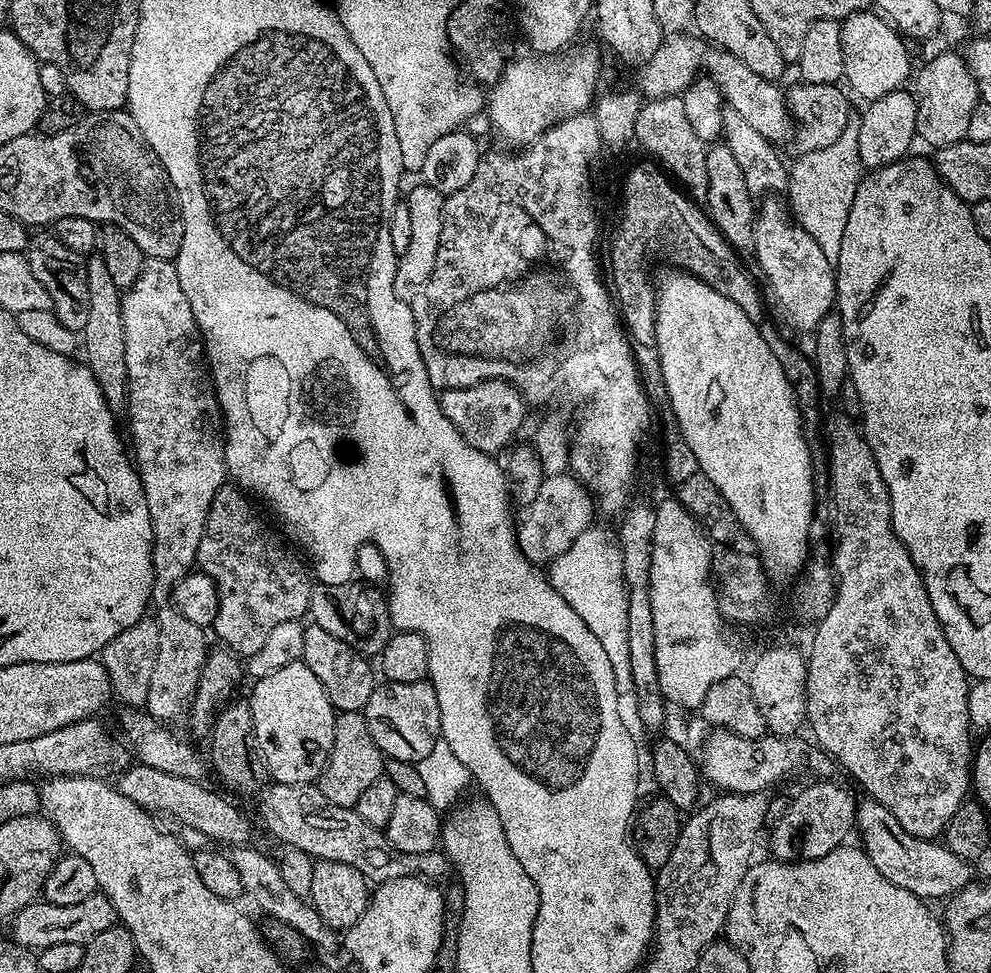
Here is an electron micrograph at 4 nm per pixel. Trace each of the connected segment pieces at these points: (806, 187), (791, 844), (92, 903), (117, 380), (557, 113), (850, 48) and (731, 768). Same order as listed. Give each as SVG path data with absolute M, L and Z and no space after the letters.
M849 122L842 138L834 142L834 146L826 146L822 150L805 152L797 155L796 161L791 161L788 174L788 187L786 189L786 203L797 222L818 242L822 254L826 258L835 261L838 253L842 251L842 234L846 234L846 218L850 218L850 206L854 206L854 194L858 190L862 179L862 165L858 158L858 127L855 123Z
M820 778L809 788L804 788L791 797L786 814L778 826L770 829L772 836L771 855L778 860L795 862L813 860L830 854L849 839L848 831L853 831L856 823L858 796L844 784L835 784L835 779Z
M97 892L73 905L57 906L45 900L35 900L22 910L16 912L11 919L11 939L30 950L49 948L63 942L78 942L86 944L95 933L101 933L112 928L118 917L113 908L112 900L103 893Z
M100 254L87 257L86 294L88 295L88 309L86 310L86 326L82 329L82 352L84 348L82 360L87 364L90 374L94 374L94 382L98 382L113 413L120 414L125 411L128 398L126 334L122 326L122 289L115 284Z
M584 48L581 52L569 51L567 54L527 54L519 60L513 58L509 60L507 66L504 67L504 73L496 79L495 84L491 85L490 91L486 96L486 116L492 119L492 124L496 127L496 132L505 140L508 146L527 146L536 141L548 128L553 128L559 124L561 120L567 120L570 116L578 116L587 113L593 107L594 101L597 99L596 83L600 80L600 56L592 48Z
M872 10L850 14L840 24L840 33L844 80L847 87L852 87L864 102L901 91L907 85L904 84L907 80L909 83L914 67L912 68L912 60L908 57L908 48L904 45L905 37L883 15Z
M716 728L707 733L706 739L699 749L699 765L705 781L717 784L720 790L731 794L733 792L768 792L771 784L779 782L783 776L796 772L808 760L807 739L800 740L799 735L773 736L765 734L747 740L727 728Z

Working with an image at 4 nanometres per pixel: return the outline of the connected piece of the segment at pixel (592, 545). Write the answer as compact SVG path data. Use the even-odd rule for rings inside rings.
M590 526L572 543L566 551L548 566L548 577L551 584L562 598L569 602L571 608L590 627L598 642L601 643L614 671L615 682L622 686L629 681L629 612L627 588L624 586L624 567L617 545L608 541L608 536L597 526Z

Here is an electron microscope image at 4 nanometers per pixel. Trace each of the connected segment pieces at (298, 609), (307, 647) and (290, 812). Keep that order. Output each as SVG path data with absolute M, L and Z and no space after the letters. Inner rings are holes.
M225 486L217 490L214 494L214 502L210 502L210 514L206 514L206 530L202 530L202 542L198 542L198 554L196 555L196 564L198 565L199 571L205 572L205 574L216 583L216 589L218 590L218 612L216 614L216 623L214 625L216 636L220 639L217 641L219 641L223 647L227 648L229 652L235 652L236 655L241 658L250 657L258 650L262 650L262 645L266 642L270 630L274 630L274 626L278 626L281 622L300 620L301 617L308 612L310 594L314 587L314 576L310 571L309 565L305 563L299 555L296 557L295 554L292 553L266 525L264 525L263 518L252 509L251 503L253 504L253 501L249 499L239 487Z
M309 623L304 629L302 650L304 651L302 657L304 664L310 666L310 670L314 670L314 678L318 678L318 682L322 682L337 713L363 712L370 694L378 683L373 665L372 668L368 665L371 664L369 657L352 645L334 638L334 634L326 634L326 630L322 630L322 626L313 623Z
M269 783L259 793L260 820L272 836L281 840L281 845L302 850L316 860L346 862L354 866L373 885L385 884L394 878L421 876L429 882L441 882L453 871L452 864L442 850L426 854L406 854L388 841L381 829L370 826L360 817L355 808L343 808L327 803L315 783L278 784Z

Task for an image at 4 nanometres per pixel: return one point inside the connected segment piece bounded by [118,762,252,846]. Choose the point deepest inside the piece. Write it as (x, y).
(189, 802)

